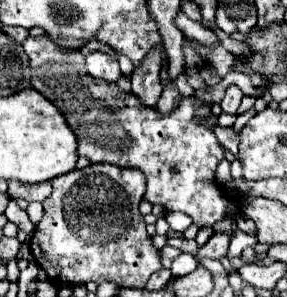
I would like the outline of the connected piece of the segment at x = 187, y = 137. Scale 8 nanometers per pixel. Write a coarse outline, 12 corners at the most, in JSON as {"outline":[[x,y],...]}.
{"outline":[[27,38],[33,88],[79,156],[141,170],[143,198],[199,228],[235,200],[215,184],[217,116],[163,114],[79,82],[79,52]]}

